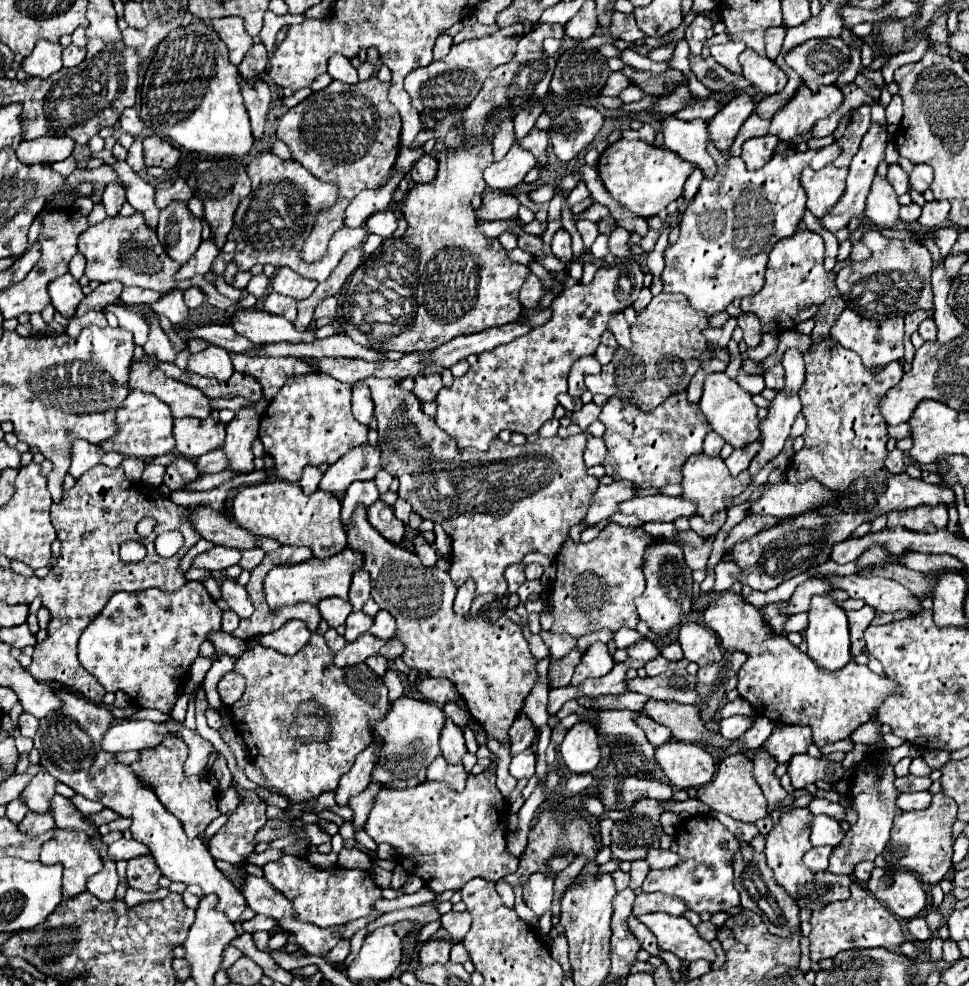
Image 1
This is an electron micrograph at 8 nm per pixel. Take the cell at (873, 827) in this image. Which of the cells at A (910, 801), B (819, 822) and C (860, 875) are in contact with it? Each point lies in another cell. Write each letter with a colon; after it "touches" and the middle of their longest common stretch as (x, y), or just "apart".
A: touches (896, 802)
B: touches (841, 841)
C: touches (858, 862)

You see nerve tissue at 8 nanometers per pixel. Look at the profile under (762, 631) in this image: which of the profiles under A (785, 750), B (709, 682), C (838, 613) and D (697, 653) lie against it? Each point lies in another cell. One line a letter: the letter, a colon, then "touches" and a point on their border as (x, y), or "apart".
A: touches (800, 724)
B: touches (742, 651)
C: touches (823, 669)
D: touches (716, 634)

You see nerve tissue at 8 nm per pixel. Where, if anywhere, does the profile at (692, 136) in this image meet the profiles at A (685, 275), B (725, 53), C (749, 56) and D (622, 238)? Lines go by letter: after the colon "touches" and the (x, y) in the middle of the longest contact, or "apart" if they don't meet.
A: touches (715, 160)
B: apart
C: apart
D: apart

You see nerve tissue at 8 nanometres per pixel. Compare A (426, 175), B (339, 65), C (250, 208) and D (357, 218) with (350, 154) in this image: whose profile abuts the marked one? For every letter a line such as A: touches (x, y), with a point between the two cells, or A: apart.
A: apart
B: touches (344, 82)
C: touches (319, 211)
D: touches (352, 199)

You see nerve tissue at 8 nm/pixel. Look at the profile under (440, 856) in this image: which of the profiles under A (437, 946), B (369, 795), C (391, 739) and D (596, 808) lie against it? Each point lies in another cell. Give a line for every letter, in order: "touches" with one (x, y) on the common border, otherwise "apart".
A: apart
B: touches (372, 807)
C: touches (403, 789)
D: apart

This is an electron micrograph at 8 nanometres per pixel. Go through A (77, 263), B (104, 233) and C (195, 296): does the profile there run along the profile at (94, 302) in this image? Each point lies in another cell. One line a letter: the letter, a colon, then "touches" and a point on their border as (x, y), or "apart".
A: apart
B: touches (114, 282)
C: apart

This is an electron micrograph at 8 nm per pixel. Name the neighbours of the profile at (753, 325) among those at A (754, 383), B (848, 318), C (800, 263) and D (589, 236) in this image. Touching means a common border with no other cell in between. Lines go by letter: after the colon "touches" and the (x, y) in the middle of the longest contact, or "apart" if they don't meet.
A: apart
B: apart
C: touches (756, 317)
D: apart

